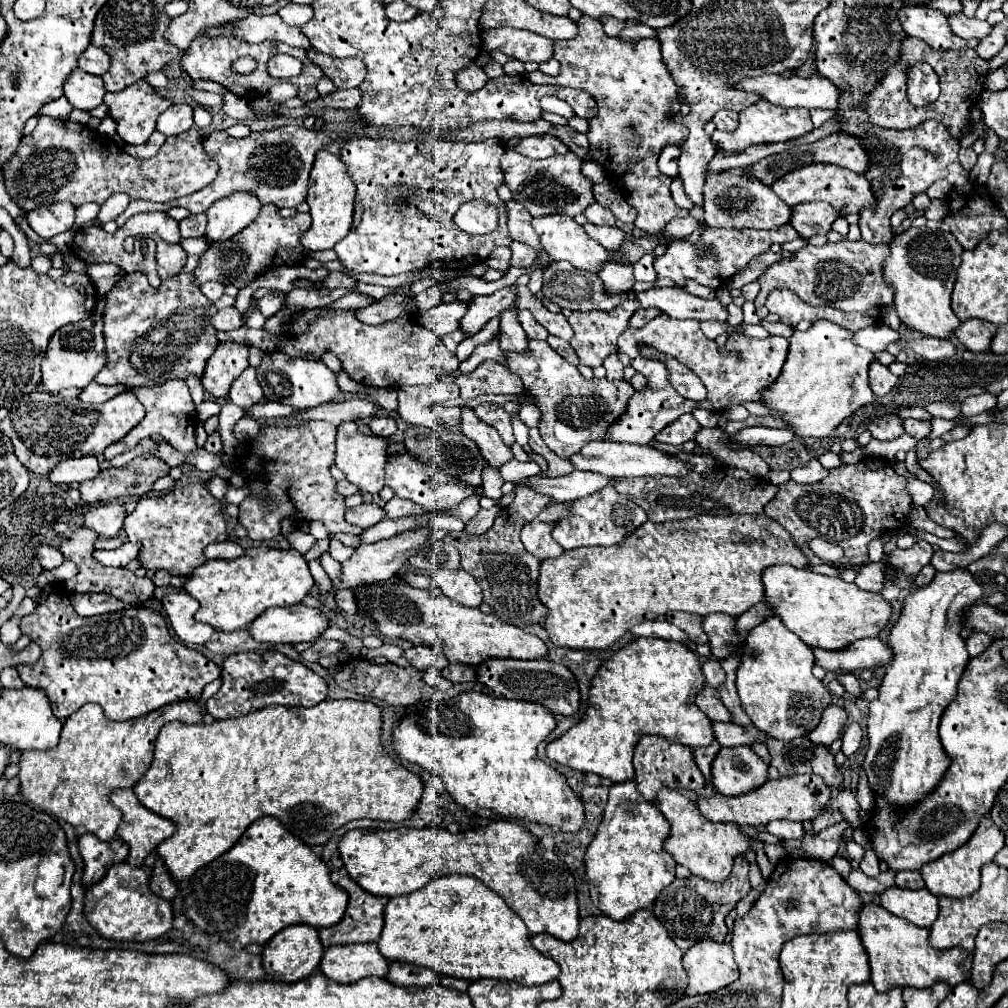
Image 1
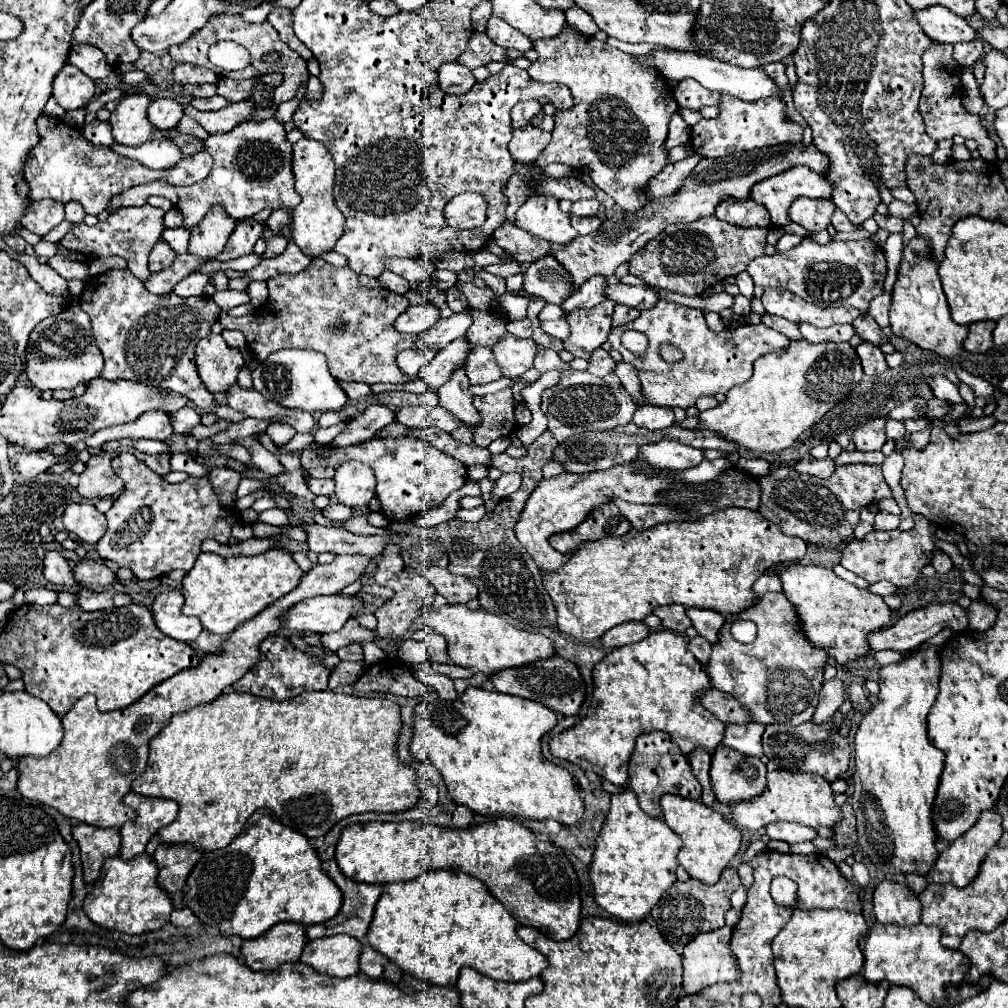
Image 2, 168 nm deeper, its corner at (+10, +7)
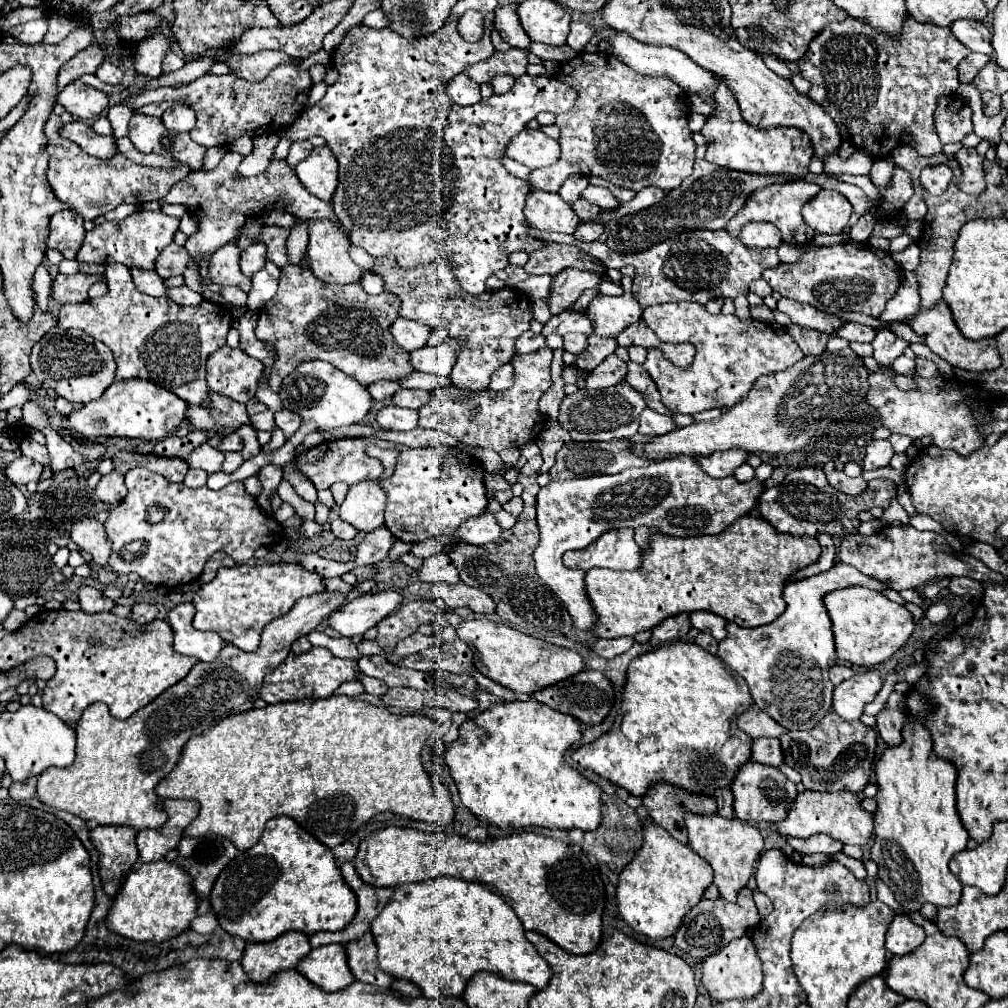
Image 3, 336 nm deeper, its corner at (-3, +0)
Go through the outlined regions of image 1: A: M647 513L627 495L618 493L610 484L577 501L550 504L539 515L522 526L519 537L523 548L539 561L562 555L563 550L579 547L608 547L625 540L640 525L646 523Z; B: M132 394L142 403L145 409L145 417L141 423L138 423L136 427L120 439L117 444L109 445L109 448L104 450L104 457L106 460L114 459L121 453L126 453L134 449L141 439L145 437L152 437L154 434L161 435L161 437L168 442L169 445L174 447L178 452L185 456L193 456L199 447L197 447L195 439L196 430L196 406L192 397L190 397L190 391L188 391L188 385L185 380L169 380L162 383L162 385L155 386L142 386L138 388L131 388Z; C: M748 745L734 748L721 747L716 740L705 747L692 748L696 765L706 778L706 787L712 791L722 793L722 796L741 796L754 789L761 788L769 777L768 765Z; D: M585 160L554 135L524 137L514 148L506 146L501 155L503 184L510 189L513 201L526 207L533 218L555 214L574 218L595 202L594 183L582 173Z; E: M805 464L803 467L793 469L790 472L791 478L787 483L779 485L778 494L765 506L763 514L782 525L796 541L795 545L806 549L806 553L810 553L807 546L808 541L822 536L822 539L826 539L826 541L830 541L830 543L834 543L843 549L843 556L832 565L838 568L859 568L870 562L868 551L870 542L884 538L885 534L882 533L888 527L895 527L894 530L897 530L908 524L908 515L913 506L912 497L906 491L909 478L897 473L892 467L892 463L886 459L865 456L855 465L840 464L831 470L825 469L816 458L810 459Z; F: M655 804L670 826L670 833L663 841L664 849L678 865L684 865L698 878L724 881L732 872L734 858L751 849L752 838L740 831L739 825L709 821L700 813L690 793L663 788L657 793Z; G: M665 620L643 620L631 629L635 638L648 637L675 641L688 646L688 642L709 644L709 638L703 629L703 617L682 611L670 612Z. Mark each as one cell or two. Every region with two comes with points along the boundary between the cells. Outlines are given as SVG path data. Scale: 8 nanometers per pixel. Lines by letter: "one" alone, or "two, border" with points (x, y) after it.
A: two, border (570, 503), (566, 508), (566, 514), (554, 522), (551, 533), (563, 549)
B: one
C: two, border (721, 747), (710, 763), (709, 780), (711, 786)
D: two, border (513, 149), (522, 155), (535, 159), (564, 154), (568, 149)
E: two, border (829, 470), (828, 474), (818, 482), (800, 483), (791, 478)
F: one
G: two, border (665, 620), (677, 625), (687, 635), (689, 640)

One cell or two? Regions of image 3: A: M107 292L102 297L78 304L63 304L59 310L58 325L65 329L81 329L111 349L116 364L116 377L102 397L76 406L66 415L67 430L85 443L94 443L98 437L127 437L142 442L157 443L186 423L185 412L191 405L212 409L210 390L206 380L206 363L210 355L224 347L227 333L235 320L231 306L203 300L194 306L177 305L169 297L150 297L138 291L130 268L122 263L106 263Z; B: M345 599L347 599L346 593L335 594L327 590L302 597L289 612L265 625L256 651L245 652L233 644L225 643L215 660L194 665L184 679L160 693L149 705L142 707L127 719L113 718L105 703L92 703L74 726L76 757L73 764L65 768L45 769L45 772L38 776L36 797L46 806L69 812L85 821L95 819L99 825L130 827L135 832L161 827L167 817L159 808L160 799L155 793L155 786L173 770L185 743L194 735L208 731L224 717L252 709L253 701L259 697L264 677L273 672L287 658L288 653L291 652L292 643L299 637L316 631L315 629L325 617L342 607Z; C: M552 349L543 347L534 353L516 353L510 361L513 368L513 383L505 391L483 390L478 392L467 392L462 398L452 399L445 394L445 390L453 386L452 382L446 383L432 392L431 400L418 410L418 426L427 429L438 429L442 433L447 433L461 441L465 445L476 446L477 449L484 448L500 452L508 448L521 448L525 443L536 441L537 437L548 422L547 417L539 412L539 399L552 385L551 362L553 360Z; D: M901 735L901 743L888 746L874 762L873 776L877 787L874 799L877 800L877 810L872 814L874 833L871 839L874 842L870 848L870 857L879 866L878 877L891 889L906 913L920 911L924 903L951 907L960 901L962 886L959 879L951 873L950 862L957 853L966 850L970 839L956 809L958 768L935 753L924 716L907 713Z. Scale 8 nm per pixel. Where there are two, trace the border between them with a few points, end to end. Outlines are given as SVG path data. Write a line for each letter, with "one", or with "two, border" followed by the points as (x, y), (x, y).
A: two, border (116, 381), (133, 378), (149, 380), (174, 392), (189, 403)
B: one
C: one
D: one

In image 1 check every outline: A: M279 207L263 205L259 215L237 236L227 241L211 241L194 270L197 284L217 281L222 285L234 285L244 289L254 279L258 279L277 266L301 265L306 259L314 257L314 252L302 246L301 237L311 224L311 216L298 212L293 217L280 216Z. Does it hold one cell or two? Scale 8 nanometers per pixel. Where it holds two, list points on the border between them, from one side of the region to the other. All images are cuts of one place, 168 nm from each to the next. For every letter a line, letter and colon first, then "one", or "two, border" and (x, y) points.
A: one

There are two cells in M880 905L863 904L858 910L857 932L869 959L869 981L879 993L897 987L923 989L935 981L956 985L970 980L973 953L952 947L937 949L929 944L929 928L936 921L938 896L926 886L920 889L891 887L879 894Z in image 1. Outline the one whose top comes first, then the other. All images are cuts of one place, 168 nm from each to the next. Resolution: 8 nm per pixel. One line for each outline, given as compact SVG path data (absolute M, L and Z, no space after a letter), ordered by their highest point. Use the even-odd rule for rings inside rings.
M926 886L920 889L891 887L880 893L879 898L883 909L924 928L930 928L939 912L938 896Z
M874 903L863 904L858 910L857 932L869 959L869 981L879 993L897 987L923 989L935 981L956 985L970 980L973 953L952 947L937 949L929 944L929 928L909 923Z

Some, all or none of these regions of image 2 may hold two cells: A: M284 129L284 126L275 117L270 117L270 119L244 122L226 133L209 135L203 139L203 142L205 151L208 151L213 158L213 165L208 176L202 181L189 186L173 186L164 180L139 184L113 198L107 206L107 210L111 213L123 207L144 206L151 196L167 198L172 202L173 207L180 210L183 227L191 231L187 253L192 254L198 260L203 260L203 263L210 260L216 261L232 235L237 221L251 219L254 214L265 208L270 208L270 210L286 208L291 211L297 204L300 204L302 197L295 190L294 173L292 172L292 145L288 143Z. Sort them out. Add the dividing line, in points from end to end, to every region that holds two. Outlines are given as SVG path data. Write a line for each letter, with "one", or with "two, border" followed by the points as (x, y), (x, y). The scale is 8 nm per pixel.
A: two, border (236, 221), (216, 204), (190, 230)

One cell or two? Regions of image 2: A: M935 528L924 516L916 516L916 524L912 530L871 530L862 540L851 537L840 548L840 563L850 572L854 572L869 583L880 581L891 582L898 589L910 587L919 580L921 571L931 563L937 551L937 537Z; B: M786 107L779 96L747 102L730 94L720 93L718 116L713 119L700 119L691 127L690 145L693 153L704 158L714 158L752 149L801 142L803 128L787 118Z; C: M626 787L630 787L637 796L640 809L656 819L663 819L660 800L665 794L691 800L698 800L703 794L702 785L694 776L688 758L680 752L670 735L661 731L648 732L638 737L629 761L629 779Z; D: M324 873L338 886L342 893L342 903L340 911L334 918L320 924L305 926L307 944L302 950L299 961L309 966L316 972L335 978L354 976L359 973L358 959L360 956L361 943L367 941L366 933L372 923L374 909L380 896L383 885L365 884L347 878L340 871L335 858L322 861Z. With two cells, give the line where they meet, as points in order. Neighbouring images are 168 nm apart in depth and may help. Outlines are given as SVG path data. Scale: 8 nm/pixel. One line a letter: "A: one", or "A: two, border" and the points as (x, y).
A: one
B: one
C: one
D: two, border (308, 940), (335, 933), (347, 933), (360, 943)

